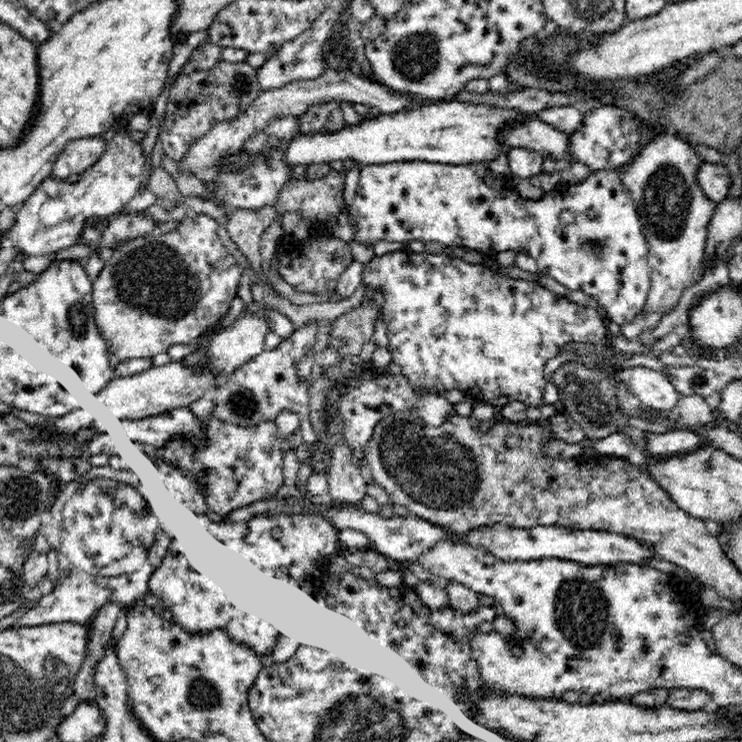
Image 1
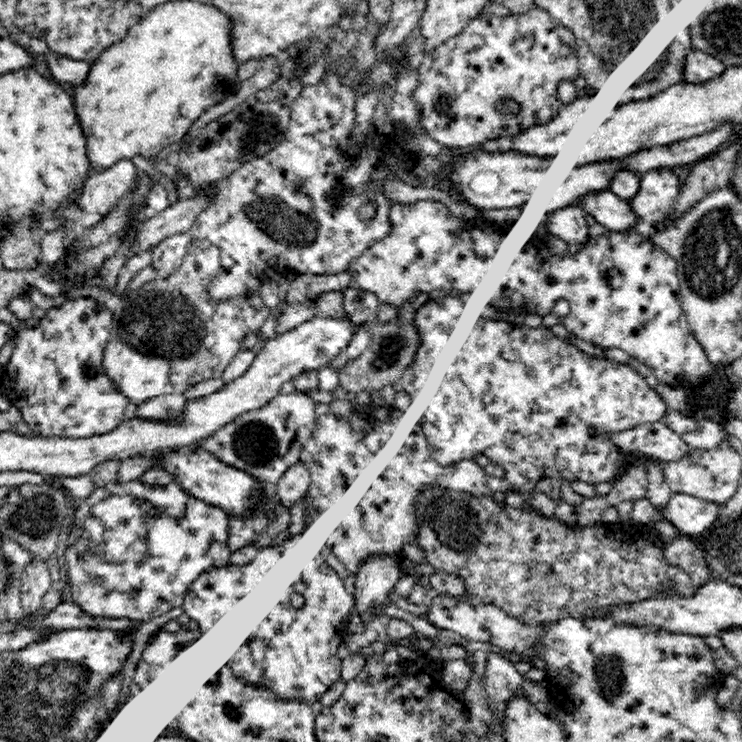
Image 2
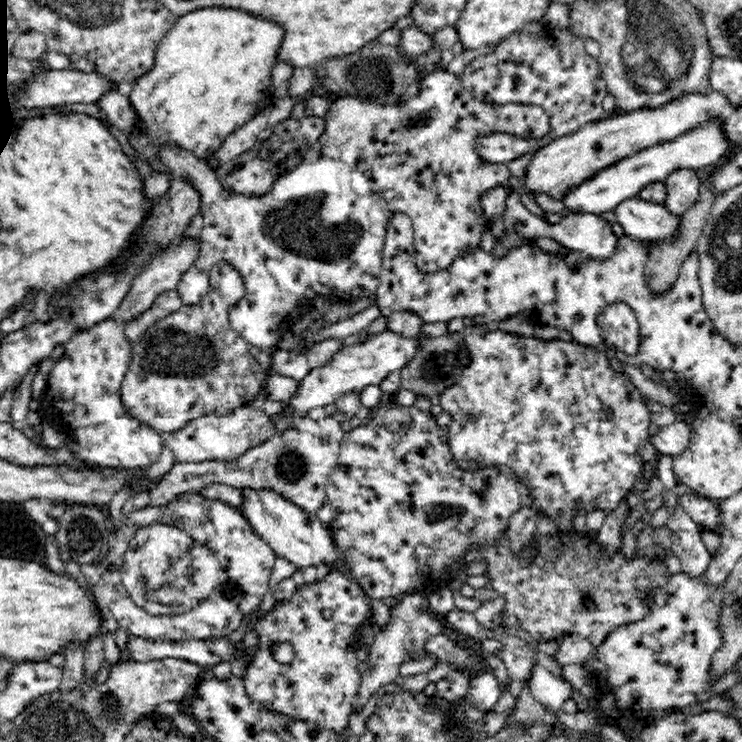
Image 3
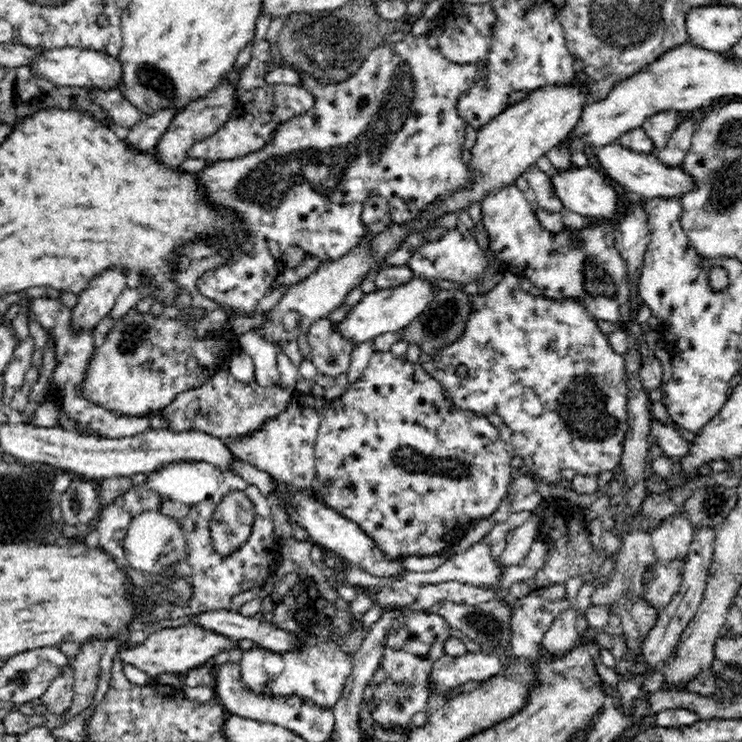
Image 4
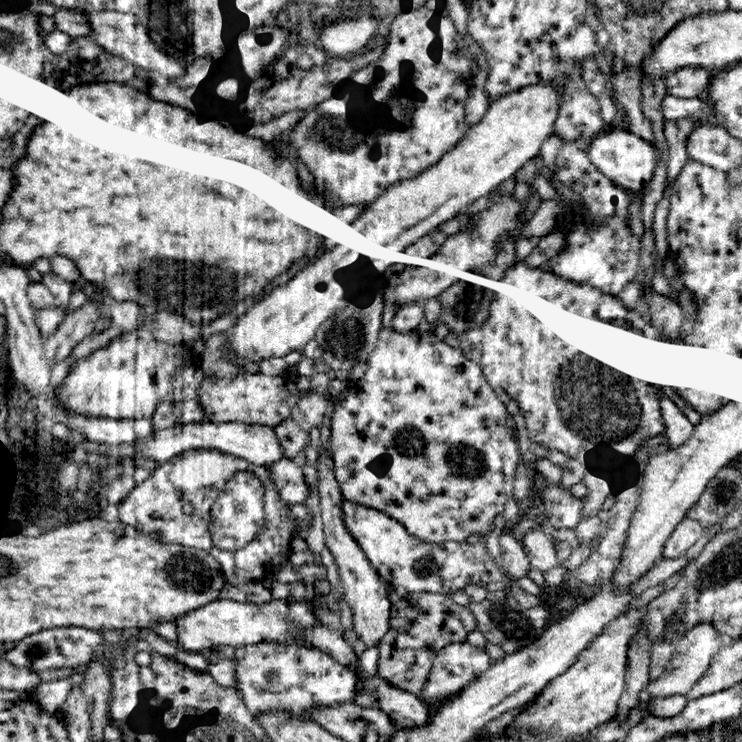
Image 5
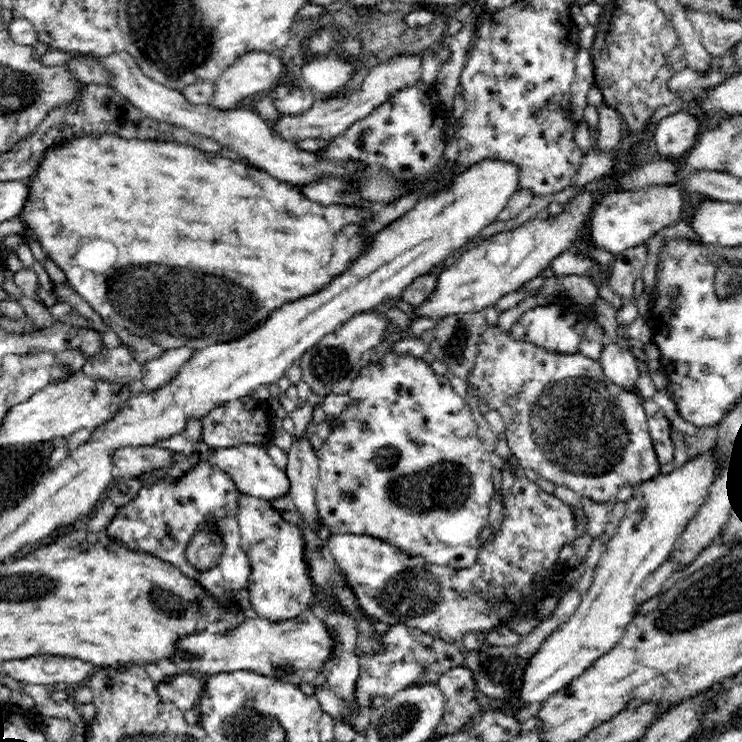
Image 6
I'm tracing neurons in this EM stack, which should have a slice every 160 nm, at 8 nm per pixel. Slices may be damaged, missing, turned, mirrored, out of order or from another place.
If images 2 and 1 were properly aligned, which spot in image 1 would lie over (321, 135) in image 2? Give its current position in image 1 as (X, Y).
(299, 92)

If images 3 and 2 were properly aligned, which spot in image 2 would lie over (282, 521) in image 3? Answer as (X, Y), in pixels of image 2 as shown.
(250, 500)

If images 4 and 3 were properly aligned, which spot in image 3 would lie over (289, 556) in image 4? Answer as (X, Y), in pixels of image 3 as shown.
(299, 591)

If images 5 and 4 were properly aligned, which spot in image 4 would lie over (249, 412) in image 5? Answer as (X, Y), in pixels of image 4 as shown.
(243, 427)

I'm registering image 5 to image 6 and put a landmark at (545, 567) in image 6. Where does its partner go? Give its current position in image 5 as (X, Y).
(573, 537)

